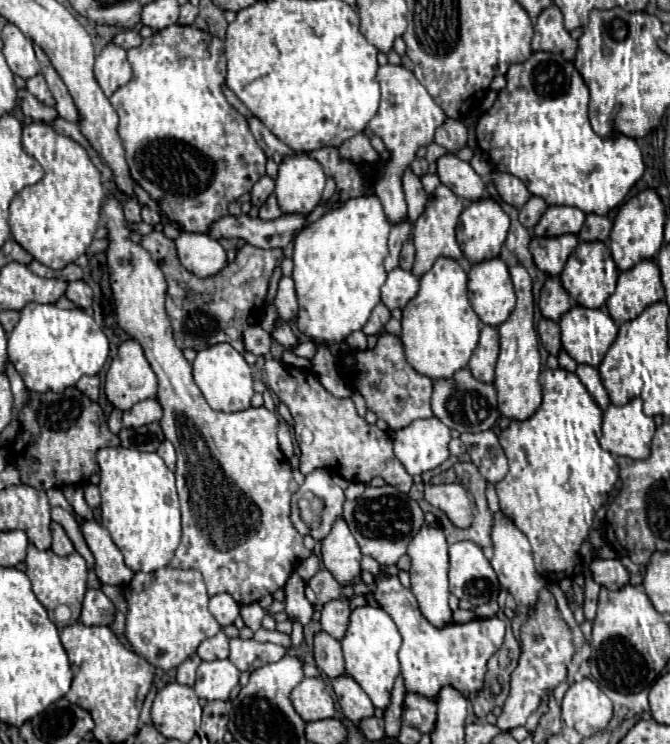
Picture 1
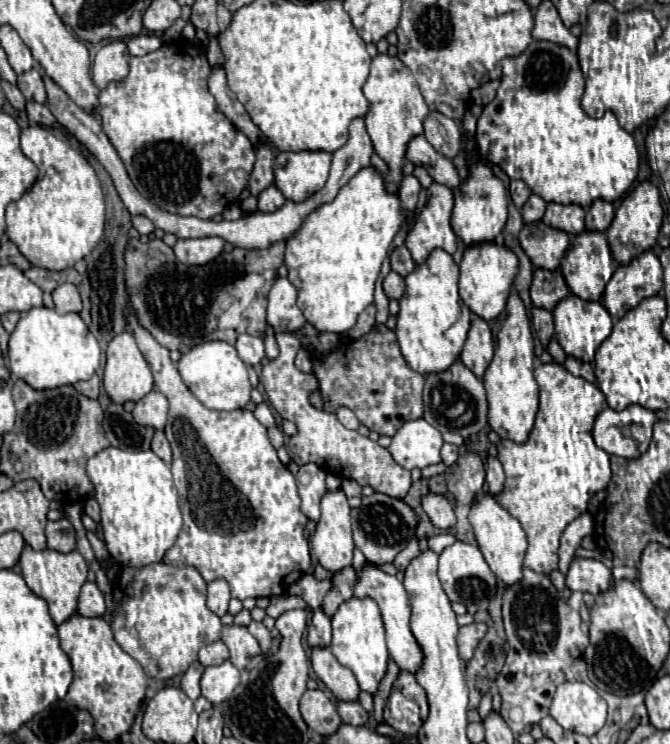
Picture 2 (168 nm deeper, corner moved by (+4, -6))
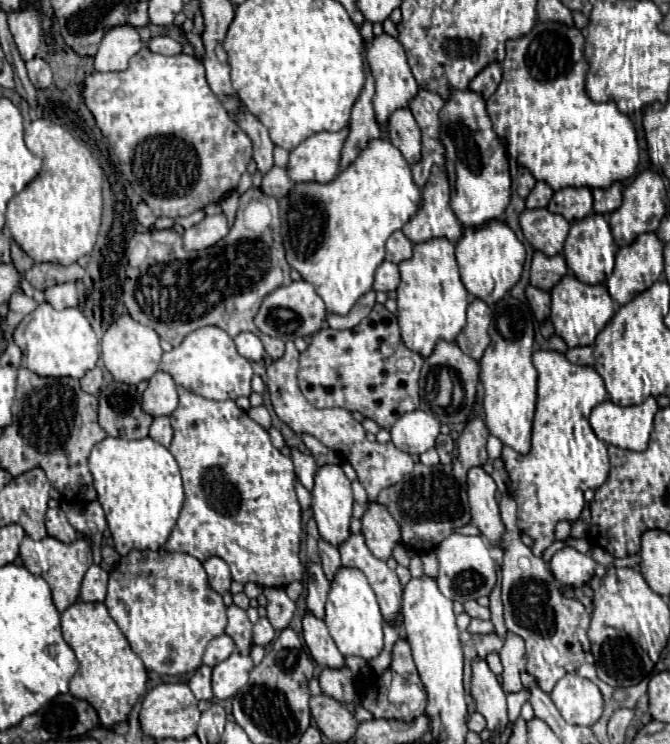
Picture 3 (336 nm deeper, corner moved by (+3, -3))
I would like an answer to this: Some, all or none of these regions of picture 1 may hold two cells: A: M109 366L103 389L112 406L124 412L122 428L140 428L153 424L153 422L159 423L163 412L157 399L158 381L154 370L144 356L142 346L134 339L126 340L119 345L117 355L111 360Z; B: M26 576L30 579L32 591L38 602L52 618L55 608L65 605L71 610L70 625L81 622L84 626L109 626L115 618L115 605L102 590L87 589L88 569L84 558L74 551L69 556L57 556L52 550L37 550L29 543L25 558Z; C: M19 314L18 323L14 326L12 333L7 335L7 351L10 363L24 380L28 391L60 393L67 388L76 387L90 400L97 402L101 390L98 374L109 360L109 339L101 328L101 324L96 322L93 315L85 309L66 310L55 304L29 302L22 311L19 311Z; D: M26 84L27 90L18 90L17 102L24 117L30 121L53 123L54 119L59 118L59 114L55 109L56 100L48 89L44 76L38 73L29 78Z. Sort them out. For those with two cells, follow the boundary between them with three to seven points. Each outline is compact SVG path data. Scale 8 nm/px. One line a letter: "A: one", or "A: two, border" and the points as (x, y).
A: two, border (156, 397), (148, 397), (138, 401), (123, 411)
B: two, border (87, 589), (81, 603), (79, 621)
C: two, border (97, 375), (85, 374), (74, 384), (75, 386)
D: two, border (26, 91), (29, 91), (46, 105), (54, 107)

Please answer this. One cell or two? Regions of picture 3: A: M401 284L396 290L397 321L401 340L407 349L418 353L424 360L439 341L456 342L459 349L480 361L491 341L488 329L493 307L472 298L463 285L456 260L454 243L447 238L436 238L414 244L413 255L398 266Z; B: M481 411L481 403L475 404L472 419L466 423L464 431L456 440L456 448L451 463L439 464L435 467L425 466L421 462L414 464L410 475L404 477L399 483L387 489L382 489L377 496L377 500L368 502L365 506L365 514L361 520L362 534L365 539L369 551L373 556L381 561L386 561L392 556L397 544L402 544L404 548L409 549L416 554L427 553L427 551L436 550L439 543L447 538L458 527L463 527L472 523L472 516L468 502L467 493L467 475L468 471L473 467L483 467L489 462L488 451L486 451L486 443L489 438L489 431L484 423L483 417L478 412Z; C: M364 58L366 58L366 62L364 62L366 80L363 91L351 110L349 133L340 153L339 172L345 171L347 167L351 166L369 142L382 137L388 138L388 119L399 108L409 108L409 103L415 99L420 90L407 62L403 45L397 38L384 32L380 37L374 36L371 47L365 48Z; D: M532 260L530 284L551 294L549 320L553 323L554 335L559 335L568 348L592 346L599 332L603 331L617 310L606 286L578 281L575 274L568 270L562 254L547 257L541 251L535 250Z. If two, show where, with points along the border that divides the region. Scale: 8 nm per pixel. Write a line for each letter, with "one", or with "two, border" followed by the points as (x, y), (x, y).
A: two, border (472, 298), (466, 309), (466, 322), (456, 336), (456, 341)
B: two, border (375, 500), (384, 504), (395, 519), (402, 543)
C: two, border (366, 61), (373, 78), (374, 92), (371, 99), (373, 112), (383, 136)
D: two, border (569, 271), (552, 287), (550, 292)

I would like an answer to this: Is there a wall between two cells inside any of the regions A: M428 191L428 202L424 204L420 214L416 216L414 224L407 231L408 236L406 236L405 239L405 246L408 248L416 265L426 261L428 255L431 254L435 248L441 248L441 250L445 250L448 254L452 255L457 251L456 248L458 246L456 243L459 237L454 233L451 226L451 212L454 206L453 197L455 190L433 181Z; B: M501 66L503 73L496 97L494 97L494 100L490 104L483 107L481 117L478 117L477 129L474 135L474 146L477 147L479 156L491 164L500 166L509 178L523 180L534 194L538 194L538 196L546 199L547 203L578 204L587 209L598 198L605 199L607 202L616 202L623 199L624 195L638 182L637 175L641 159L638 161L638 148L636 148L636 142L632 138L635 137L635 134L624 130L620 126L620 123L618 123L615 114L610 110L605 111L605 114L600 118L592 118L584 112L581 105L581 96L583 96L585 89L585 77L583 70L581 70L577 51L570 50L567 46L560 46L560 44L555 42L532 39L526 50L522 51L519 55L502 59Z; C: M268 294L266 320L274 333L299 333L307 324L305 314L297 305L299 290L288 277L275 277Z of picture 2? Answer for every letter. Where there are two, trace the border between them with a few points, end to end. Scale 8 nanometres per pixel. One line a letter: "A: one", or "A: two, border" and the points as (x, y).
A: one
B: one
C: one

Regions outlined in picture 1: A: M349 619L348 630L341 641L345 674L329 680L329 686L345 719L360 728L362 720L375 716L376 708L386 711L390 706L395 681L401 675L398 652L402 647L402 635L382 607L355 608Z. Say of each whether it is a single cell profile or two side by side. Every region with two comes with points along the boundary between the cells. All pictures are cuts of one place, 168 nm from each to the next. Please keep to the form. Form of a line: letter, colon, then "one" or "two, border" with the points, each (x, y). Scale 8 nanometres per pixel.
A: two, border (345, 674), (349, 675), (366, 694), (374, 709)

